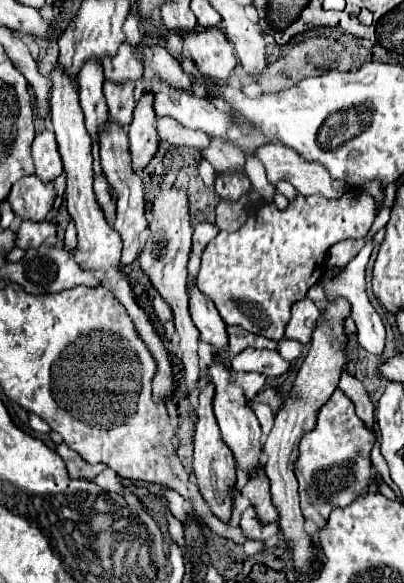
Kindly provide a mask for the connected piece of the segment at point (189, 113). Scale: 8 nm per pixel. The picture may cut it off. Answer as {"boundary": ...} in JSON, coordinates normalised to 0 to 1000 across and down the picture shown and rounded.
{"boundary":[[[391,134],[371,137],[356,144],[356,158],[371,158],[381,161],[381,192],[391,199],[421,199],[431,206],[441,206],[450,216],[470,220],[470,223],[500,223],[510,226],[515,233],[545,233],[545,237],[559,237],[559,223],[579,213],[574,199],[554,189],[540,189],[530,182],[530,175],[520,168],[490,168],[475,154],[441,154]]]}

